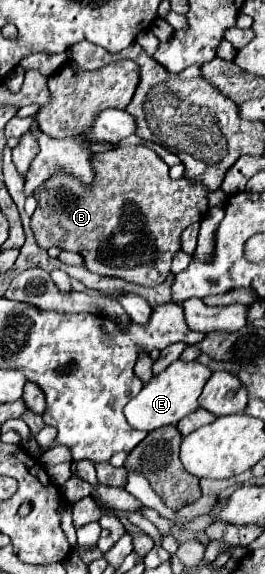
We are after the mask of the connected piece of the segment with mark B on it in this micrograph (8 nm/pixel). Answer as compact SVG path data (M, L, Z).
M118 145L108 153L94 153L90 161L94 167L94 183L90 183L90 187L82 187L82 183L70 179L70 175L52 175L42 187L38 187L38 191L34 191L34 197L38 199L38 207L32 215L36 243L42 249L56 245L64 251L80 253L92 273L122 277L144 287L156 287L170 273L172 255L180 249L180 233L190 223L204 219L204 213L208 211L206 187L202 183L190 183L184 177L178 181L170 179L168 165L144 145Z

